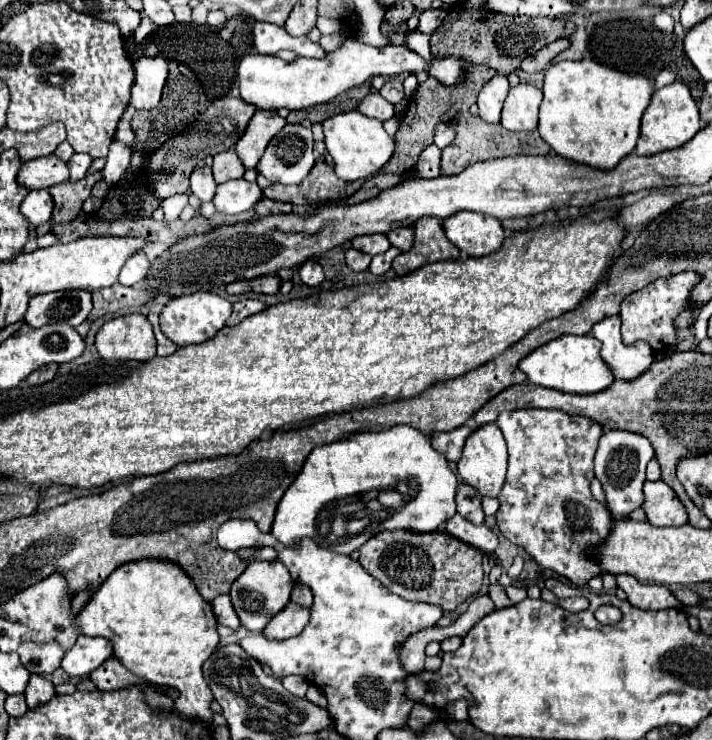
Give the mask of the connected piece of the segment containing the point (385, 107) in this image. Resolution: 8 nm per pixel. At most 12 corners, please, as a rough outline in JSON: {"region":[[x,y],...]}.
{"region":[[378,91],[358,111],[378,121],[394,117],[394,107]]}

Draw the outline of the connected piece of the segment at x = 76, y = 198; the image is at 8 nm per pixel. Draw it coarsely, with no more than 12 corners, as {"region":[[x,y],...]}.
{"region":[[102,173],[50,187],[54,213],[50,223],[72,223]]}

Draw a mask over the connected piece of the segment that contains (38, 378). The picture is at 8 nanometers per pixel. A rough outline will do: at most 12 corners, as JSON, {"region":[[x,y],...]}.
{"region":[[58,365],[36,369],[26,381],[28,385],[42,385],[54,379]]}

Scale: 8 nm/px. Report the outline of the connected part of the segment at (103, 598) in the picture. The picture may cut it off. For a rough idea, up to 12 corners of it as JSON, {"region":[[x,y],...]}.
{"region":[[164,559],[120,565],[80,611],[134,675],[212,723],[212,605]]}

